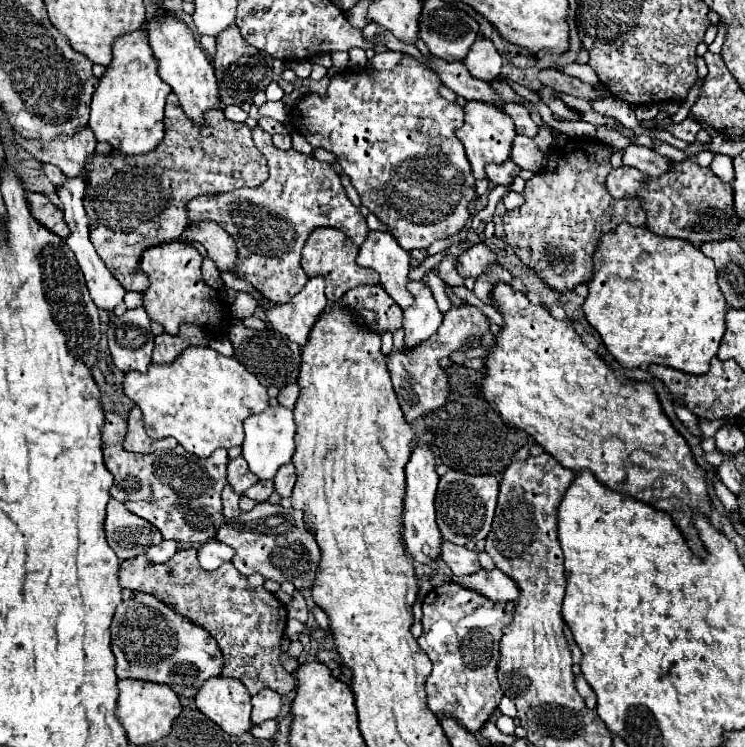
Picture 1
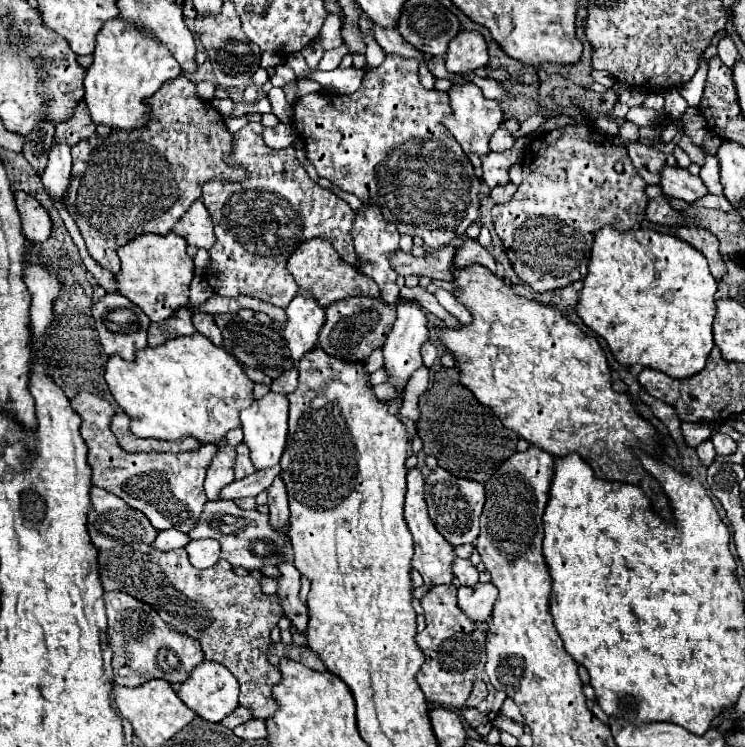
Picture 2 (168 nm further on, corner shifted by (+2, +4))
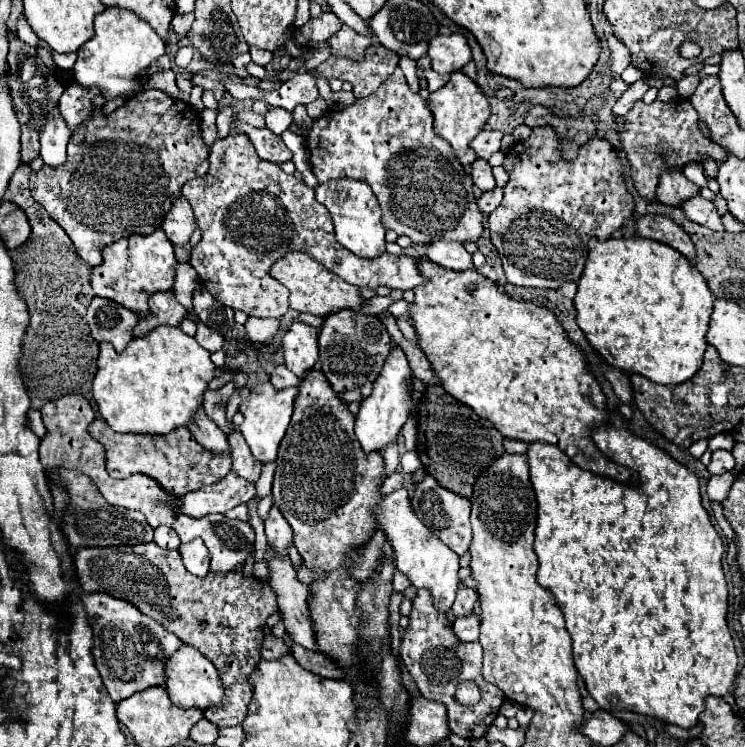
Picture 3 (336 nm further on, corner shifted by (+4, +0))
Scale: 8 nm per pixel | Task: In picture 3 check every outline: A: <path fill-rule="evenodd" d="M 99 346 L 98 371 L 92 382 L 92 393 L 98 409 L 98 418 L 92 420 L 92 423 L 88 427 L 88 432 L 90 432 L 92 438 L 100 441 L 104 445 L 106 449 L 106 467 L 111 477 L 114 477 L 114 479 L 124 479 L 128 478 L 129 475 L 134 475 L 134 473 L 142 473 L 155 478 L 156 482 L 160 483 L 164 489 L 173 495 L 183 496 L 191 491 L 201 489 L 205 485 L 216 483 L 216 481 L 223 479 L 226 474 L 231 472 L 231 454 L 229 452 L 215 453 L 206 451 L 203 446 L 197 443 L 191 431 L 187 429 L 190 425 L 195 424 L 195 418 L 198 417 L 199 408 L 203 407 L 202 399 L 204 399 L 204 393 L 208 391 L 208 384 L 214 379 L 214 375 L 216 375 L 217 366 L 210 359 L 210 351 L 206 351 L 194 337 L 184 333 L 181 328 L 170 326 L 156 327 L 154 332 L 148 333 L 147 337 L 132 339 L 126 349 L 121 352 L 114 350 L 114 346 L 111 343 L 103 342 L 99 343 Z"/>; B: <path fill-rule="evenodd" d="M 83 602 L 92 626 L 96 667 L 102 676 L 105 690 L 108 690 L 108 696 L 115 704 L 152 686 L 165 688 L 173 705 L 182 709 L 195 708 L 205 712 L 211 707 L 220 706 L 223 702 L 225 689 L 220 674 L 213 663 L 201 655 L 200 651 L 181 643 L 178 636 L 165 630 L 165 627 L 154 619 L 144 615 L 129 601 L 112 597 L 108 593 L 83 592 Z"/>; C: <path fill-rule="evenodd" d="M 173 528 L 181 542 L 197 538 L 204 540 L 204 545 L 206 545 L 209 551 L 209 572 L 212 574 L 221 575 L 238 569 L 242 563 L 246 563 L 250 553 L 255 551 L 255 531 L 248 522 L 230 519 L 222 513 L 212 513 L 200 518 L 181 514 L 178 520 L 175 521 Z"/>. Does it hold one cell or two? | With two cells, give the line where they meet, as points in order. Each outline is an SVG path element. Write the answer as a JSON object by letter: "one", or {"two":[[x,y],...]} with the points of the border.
{"A":{"two":[[98,417],[101,417],[114,430],[122,433],[165,434],[179,426],[186,428]]},"B":{"two":[[182,643],[179,649],[166,662],[165,687]]},"C":"one"}

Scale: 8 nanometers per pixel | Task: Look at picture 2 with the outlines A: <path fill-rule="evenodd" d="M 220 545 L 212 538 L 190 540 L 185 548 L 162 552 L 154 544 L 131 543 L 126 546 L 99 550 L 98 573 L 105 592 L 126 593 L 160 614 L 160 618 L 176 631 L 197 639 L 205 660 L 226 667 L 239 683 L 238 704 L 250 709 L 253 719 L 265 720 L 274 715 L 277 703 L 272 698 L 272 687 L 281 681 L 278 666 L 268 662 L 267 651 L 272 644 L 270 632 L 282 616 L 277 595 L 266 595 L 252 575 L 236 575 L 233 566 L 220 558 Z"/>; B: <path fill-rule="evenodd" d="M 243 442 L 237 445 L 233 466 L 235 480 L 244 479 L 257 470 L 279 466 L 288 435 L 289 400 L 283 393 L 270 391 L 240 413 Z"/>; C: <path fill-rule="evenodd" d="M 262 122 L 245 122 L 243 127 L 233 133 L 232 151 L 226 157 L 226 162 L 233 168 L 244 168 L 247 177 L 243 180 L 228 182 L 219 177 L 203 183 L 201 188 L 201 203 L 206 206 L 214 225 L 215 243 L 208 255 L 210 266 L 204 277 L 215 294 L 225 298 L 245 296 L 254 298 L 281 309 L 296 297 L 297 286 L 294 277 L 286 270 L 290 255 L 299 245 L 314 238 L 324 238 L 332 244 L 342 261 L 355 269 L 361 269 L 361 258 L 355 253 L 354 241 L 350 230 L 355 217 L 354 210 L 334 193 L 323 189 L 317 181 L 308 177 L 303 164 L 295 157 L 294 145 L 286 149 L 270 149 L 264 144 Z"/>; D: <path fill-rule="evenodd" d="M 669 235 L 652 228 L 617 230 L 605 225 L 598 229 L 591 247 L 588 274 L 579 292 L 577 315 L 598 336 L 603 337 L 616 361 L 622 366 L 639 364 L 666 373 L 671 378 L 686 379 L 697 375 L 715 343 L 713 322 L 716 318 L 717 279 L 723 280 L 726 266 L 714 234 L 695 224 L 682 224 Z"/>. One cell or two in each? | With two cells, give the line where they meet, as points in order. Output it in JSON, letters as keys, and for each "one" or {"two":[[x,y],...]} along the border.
{"A":{"two":[[185,548],[184,550],[189,561],[199,569],[208,568],[221,558]]},"B":{"two":[[243,441],[248,448],[250,460],[256,470]]},"C":"one","D":{"two":[[672,233],[693,246],[703,256],[707,262],[709,272],[716,279]]}}

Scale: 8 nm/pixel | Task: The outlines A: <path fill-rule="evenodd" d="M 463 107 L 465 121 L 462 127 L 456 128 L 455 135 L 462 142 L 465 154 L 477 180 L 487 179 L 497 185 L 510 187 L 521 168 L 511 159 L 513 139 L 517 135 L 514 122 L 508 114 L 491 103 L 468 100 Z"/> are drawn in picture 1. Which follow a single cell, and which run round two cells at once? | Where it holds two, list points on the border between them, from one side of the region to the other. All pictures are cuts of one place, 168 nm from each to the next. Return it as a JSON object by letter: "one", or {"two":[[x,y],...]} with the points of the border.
{"A":{"two":[[510,158],[499,164],[489,164],[484,169],[487,178]]}}

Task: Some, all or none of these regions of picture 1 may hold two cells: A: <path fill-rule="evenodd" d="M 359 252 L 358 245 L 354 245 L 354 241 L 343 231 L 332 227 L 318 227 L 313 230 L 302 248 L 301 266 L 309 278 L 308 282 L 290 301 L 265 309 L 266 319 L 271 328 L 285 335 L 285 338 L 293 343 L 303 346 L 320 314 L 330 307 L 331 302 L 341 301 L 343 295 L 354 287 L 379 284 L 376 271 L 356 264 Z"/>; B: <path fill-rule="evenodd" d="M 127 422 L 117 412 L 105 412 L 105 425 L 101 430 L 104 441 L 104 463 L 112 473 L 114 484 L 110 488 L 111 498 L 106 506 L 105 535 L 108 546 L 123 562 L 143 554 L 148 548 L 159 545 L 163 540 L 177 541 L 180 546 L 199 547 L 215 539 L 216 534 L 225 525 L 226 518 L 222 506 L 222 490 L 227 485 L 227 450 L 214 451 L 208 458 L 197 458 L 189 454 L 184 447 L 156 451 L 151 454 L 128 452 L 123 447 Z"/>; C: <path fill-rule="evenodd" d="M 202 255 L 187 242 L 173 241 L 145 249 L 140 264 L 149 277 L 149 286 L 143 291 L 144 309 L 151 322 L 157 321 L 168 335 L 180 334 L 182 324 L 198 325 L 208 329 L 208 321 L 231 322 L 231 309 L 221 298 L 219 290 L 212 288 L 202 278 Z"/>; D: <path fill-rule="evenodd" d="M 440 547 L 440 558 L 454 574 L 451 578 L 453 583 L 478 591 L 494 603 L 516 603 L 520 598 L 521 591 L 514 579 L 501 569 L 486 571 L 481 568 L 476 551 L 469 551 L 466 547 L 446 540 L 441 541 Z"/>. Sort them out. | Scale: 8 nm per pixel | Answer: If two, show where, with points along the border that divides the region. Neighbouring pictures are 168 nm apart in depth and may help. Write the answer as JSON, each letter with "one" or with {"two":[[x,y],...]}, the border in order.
{"A":{"two":[[309,278],[316,274],[323,276],[324,294],[330,302]]},"B":{"two":[[111,498],[116,498],[131,512],[148,520],[164,539]]},"C":"one","D":{"two":[[481,568],[475,573],[454,575]]}}

